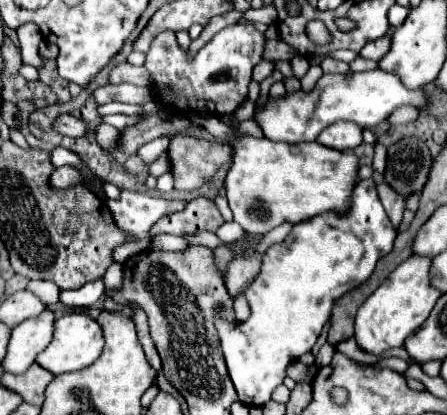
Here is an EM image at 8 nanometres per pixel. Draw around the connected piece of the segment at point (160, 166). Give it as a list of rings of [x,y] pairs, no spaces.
[[[165,151],[161,156],[150,166],[149,173],[158,179],[161,175],[170,170],[171,163],[168,152]]]

